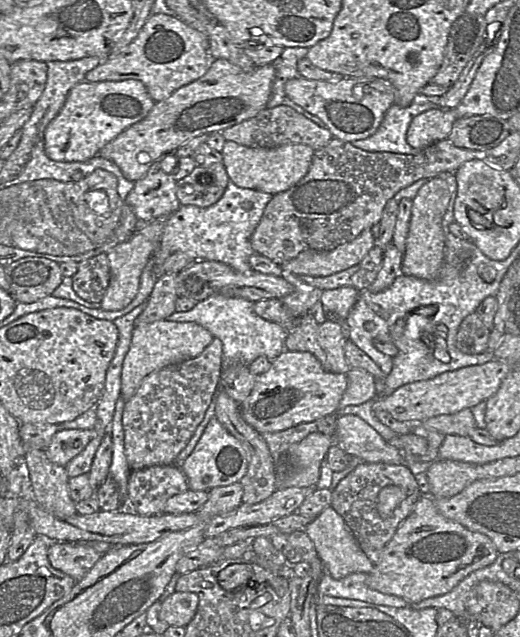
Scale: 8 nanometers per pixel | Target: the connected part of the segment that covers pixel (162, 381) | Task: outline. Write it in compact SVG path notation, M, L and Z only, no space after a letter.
M215 338L195 358L170 365L148 375L135 395L125 404L122 415L124 430L124 453L132 470L141 470L156 465L177 463L179 453L186 447L198 425L203 421L206 411L217 392L223 369L223 345Z

